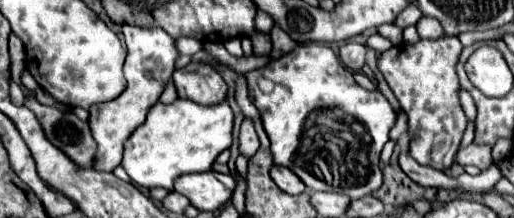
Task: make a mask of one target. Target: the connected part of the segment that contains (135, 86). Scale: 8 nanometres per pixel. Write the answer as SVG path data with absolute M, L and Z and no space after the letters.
M123 26L123 36L127 44L127 58L123 66L123 74L127 80L127 88L123 94L115 100L109 100L105 104L91 106L89 126L93 132L93 138L97 142L97 158L95 168L113 172L117 164L121 164L123 158L123 144L133 134L137 126L145 122L147 110L159 100L161 92L165 90L165 84L171 80L171 74L175 70L175 60L179 58L179 52L175 48L175 40L165 34L161 28L135 28L135 26Z

